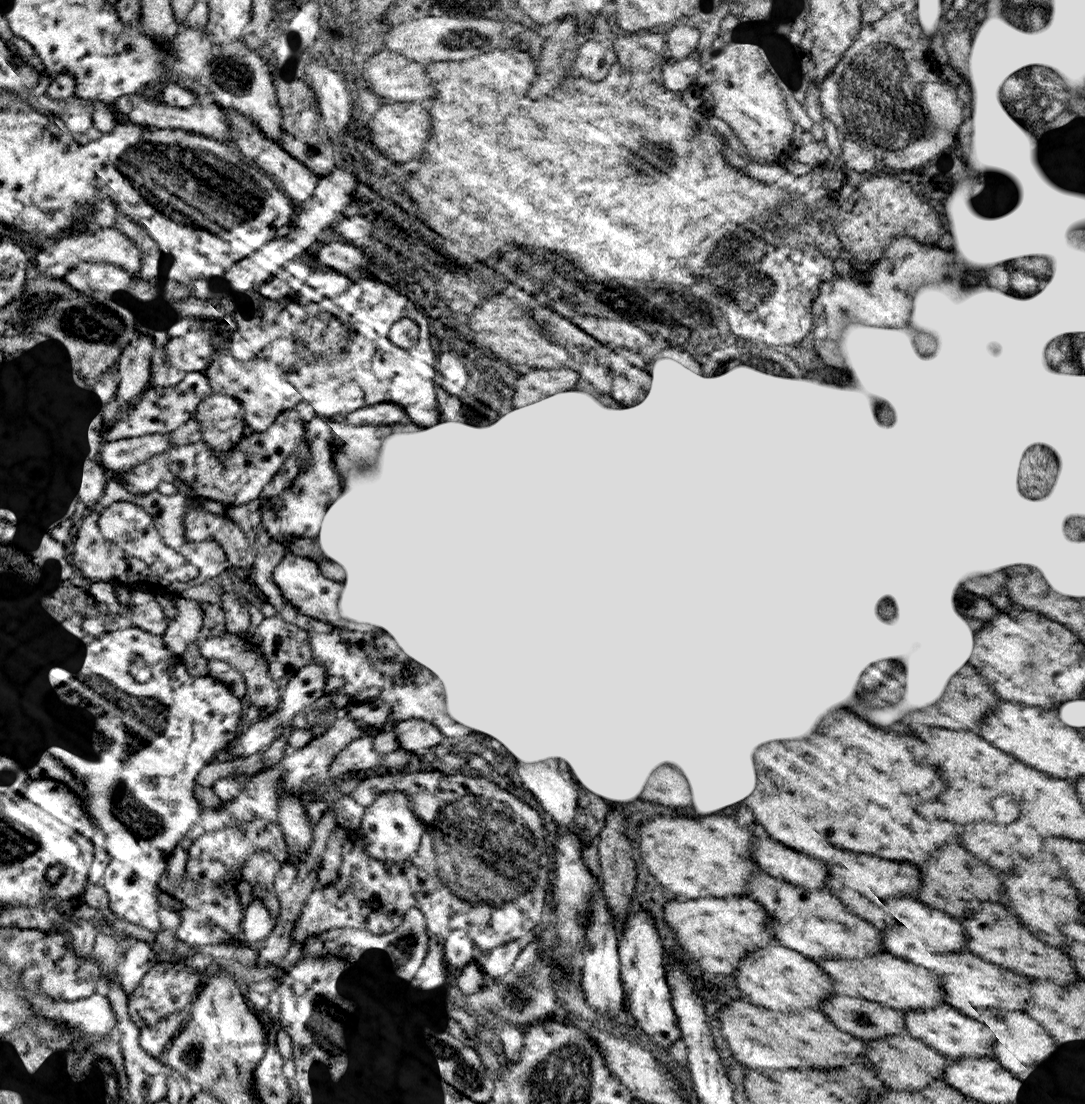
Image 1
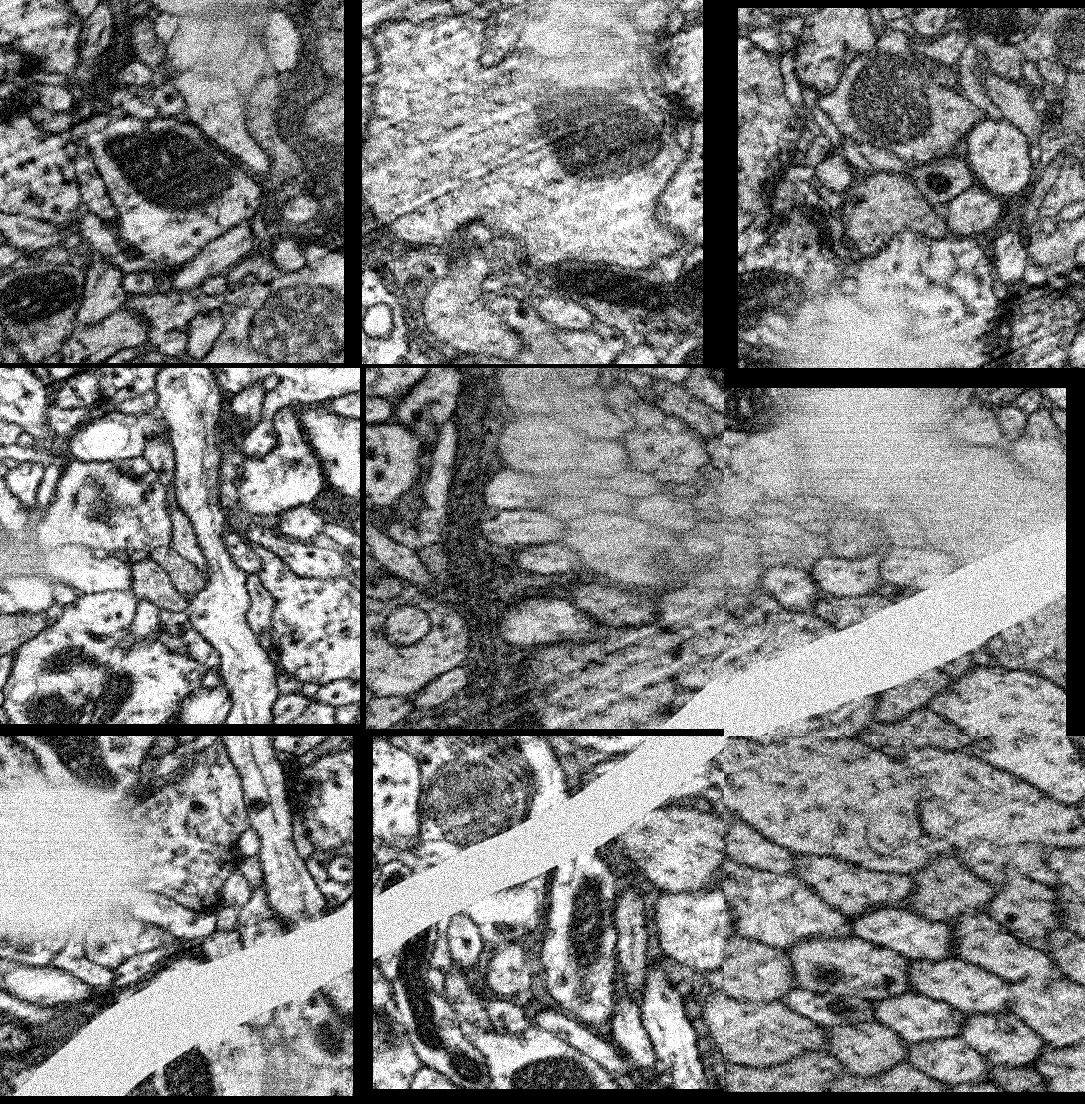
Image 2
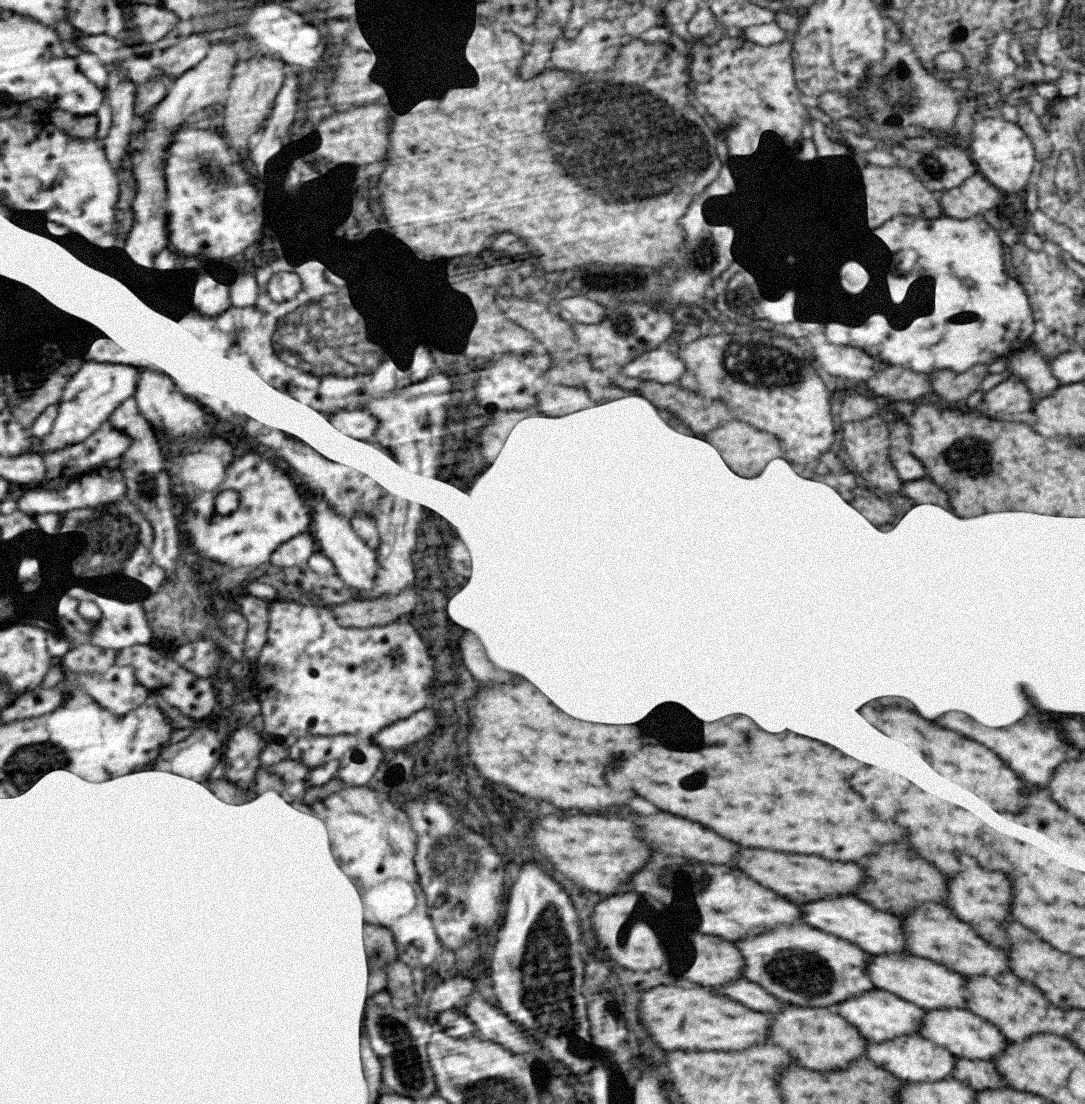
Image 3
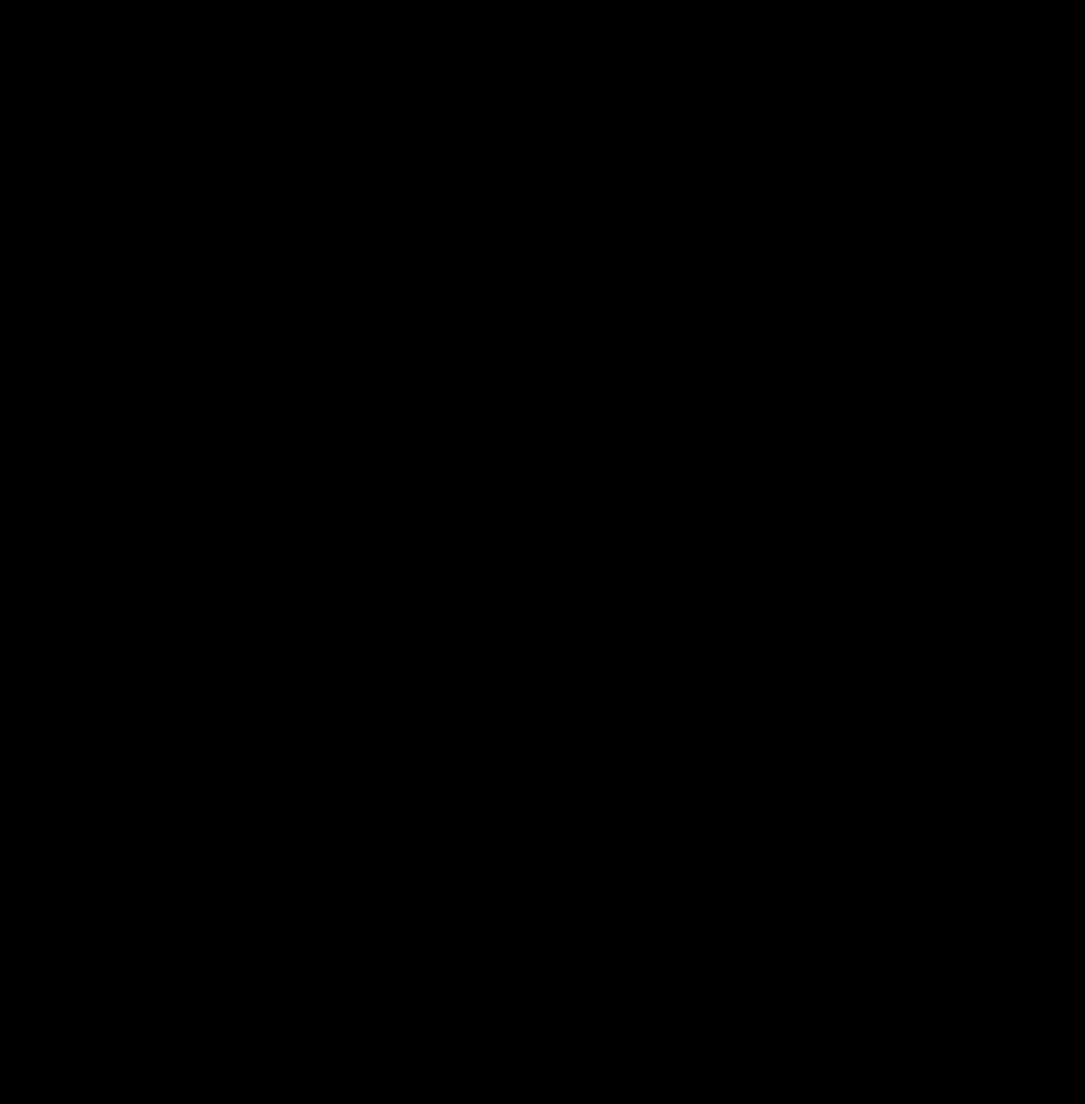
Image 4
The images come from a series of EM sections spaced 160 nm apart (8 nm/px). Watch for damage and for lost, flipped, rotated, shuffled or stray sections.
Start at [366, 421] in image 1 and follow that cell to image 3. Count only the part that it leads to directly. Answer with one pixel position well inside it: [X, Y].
[359, 425]

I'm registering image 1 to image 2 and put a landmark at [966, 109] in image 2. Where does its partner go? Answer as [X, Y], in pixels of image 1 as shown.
[951, 108]

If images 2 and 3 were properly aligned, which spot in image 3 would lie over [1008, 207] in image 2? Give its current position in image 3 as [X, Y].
[1017, 191]

